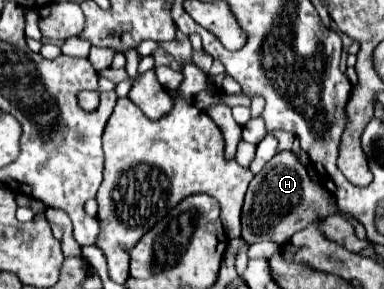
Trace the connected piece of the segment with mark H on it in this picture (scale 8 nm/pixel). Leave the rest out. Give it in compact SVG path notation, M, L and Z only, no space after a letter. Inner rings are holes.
M292 151L278 153L250 181L242 207L242 239L246 243L276 241L278 245L282 245L294 233L302 231L302 227L312 223L316 217L328 217L338 213L338 209L330 205L326 197L326 189L310 181L306 167L298 163Z

